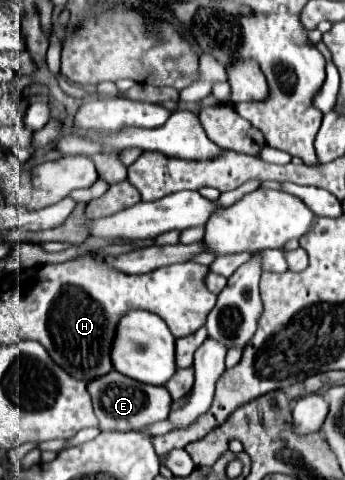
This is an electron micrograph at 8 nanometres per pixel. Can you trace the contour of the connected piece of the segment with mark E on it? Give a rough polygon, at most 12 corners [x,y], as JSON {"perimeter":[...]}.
{"perimeter":[[116,370],[86,386],[102,430],[168,418],[164,386]]}

